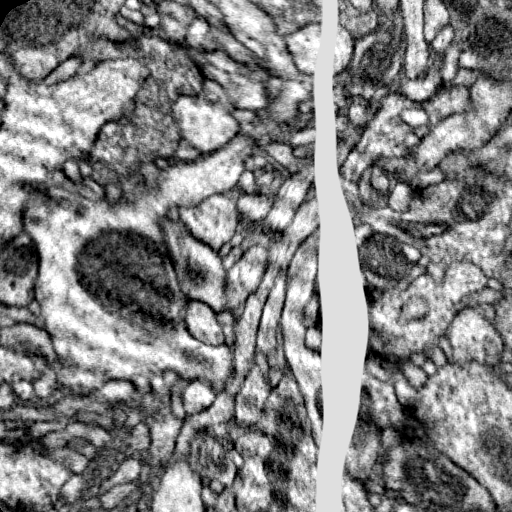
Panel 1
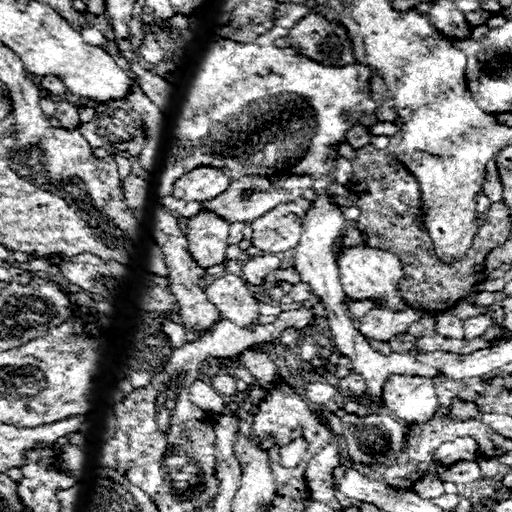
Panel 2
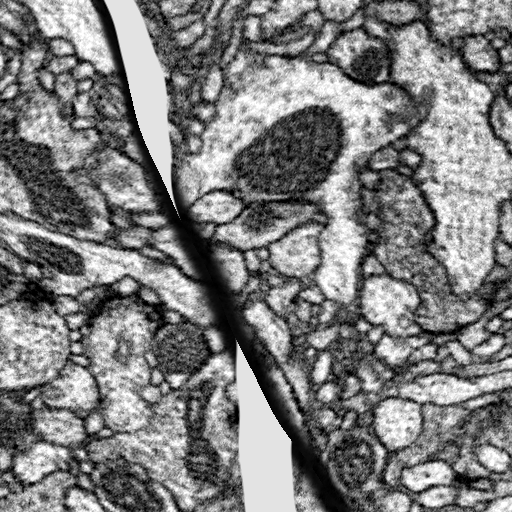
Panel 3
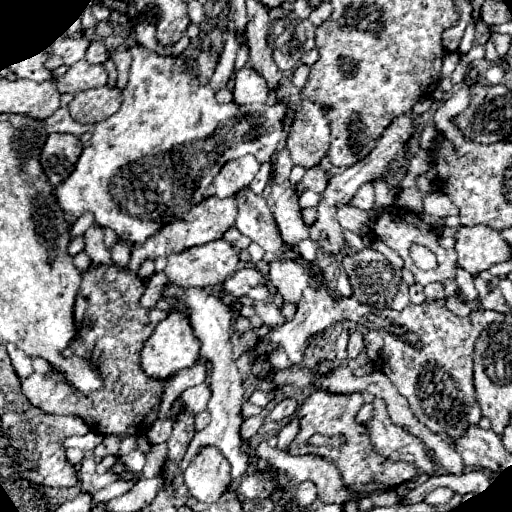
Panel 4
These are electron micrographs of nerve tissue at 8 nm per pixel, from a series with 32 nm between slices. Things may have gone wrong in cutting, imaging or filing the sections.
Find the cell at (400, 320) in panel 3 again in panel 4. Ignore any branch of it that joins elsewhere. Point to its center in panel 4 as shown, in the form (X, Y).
(171, 349)

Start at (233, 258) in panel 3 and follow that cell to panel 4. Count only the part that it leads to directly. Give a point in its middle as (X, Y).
(255, 220)

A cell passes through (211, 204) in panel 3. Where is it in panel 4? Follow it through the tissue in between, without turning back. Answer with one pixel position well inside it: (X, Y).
(232, 177)

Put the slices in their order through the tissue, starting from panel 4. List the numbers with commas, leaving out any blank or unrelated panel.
4, 2, 1, 3

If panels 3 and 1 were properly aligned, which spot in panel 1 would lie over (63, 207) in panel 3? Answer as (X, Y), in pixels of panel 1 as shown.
(288, 420)

